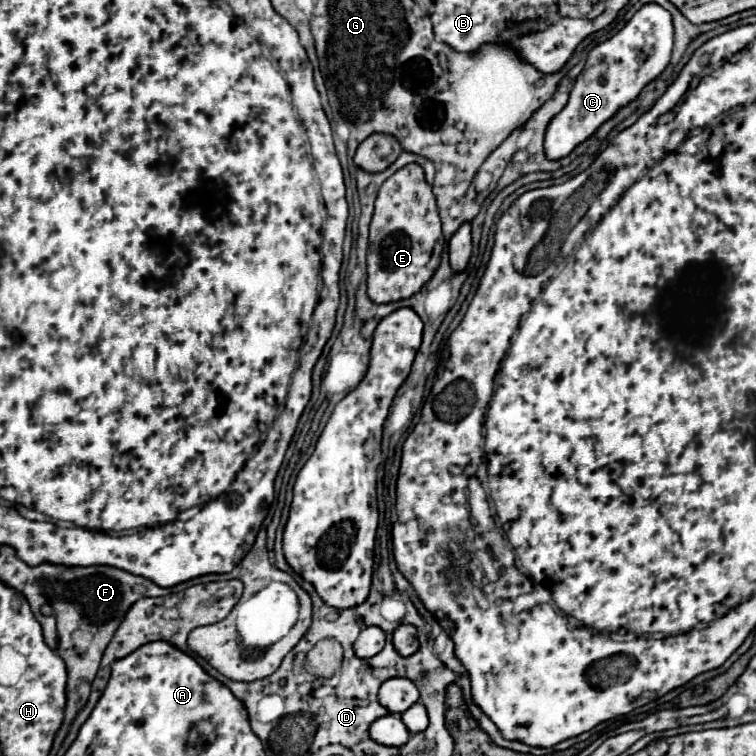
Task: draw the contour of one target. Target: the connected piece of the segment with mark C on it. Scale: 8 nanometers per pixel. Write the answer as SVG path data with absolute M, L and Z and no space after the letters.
M657 3L643 5L633 19L611 39L599 43L589 51L587 63L577 77L569 103L557 113L545 135L545 153L549 159L567 157L579 143L589 139L617 109L633 101L647 83L651 83L669 65L673 49L673 23L671 13Z

